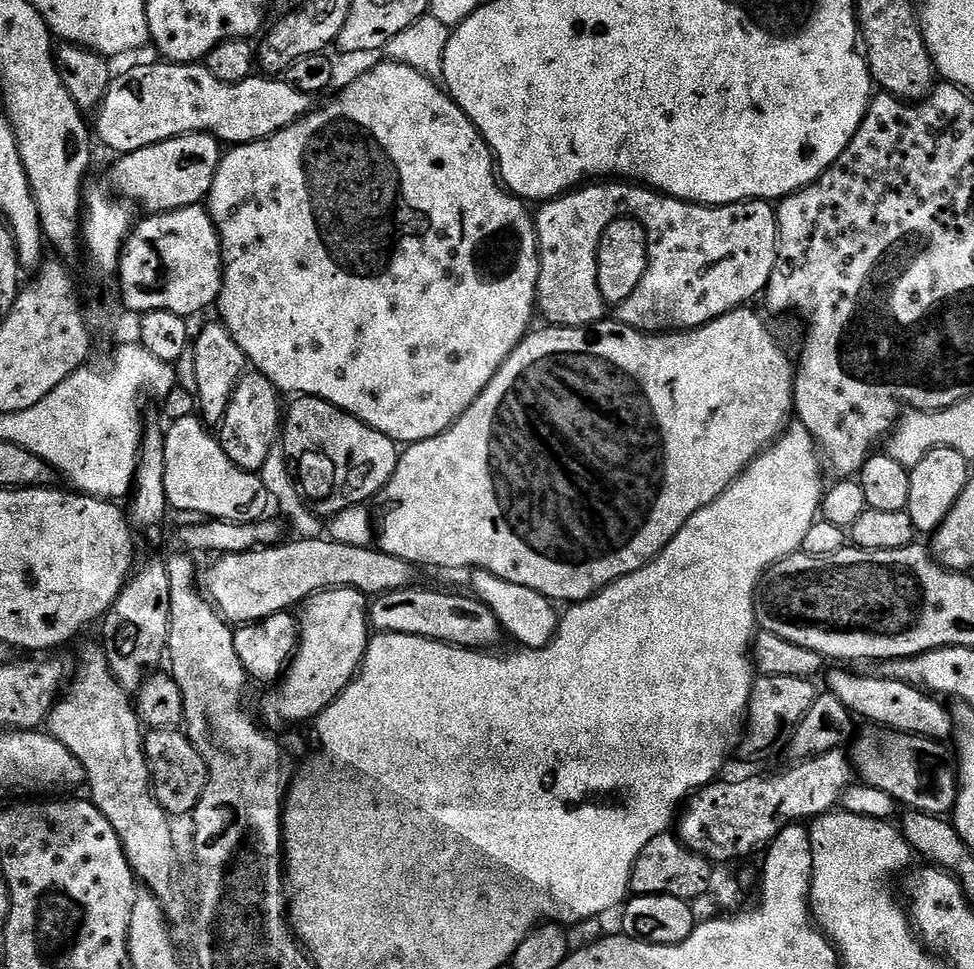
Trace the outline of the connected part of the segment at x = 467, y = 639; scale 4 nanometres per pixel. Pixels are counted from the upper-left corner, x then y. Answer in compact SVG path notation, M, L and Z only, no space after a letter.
M413 586L394 590L393 592L383 592L371 601L368 618L371 627L377 633L393 632L394 634L406 634L407 636L421 636L427 640L439 640L442 644L453 644L455 648L474 648L477 650L492 650L499 640L502 640L502 629L498 618L475 596L465 594L459 596L456 592L435 592L432 588L419 588Z

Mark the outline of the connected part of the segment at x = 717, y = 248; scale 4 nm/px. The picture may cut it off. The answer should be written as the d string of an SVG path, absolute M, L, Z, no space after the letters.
M592 182L587 186L577 187L571 192L565 192L562 196L556 196L553 200L545 200L535 209L536 241L540 247L540 273L538 274L538 286L536 287L536 303L539 315L545 316L547 323L552 326L566 328L582 328L589 324L599 324L605 319L604 292L600 289L600 272L612 272L616 263L624 272L636 272L640 268L639 260L648 259L644 264L644 273L640 281L628 292L628 297L617 306L614 312L615 319L622 324L629 324L642 332L649 334L667 334L677 330L695 330L703 324L717 320L719 316L725 316L733 312L735 308L743 308L751 305L752 299L759 297L768 287L770 274L774 270L776 261L776 243L780 241L776 233L776 210L767 200L740 200L736 204L692 204L689 200L676 200L672 196L663 194L650 194L647 187L636 182Z

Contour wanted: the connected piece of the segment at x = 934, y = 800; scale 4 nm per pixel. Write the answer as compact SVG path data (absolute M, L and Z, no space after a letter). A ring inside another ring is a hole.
M904 732L879 733L880 744L864 736L856 748L854 768L867 786L885 791L896 800L897 805L913 812L925 812L943 817L956 806L958 787L958 765L953 753L944 749L941 741L926 736L908 736ZM905 804L905 805L904 805ZM948 812L948 813L944 813Z

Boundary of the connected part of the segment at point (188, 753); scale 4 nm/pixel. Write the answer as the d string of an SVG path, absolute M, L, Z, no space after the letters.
M154 728L145 735L144 753L148 759L148 777L152 780L154 798L164 807L169 817L187 817L198 806L208 781L208 767L200 751L192 745L190 738L183 731L176 728Z

